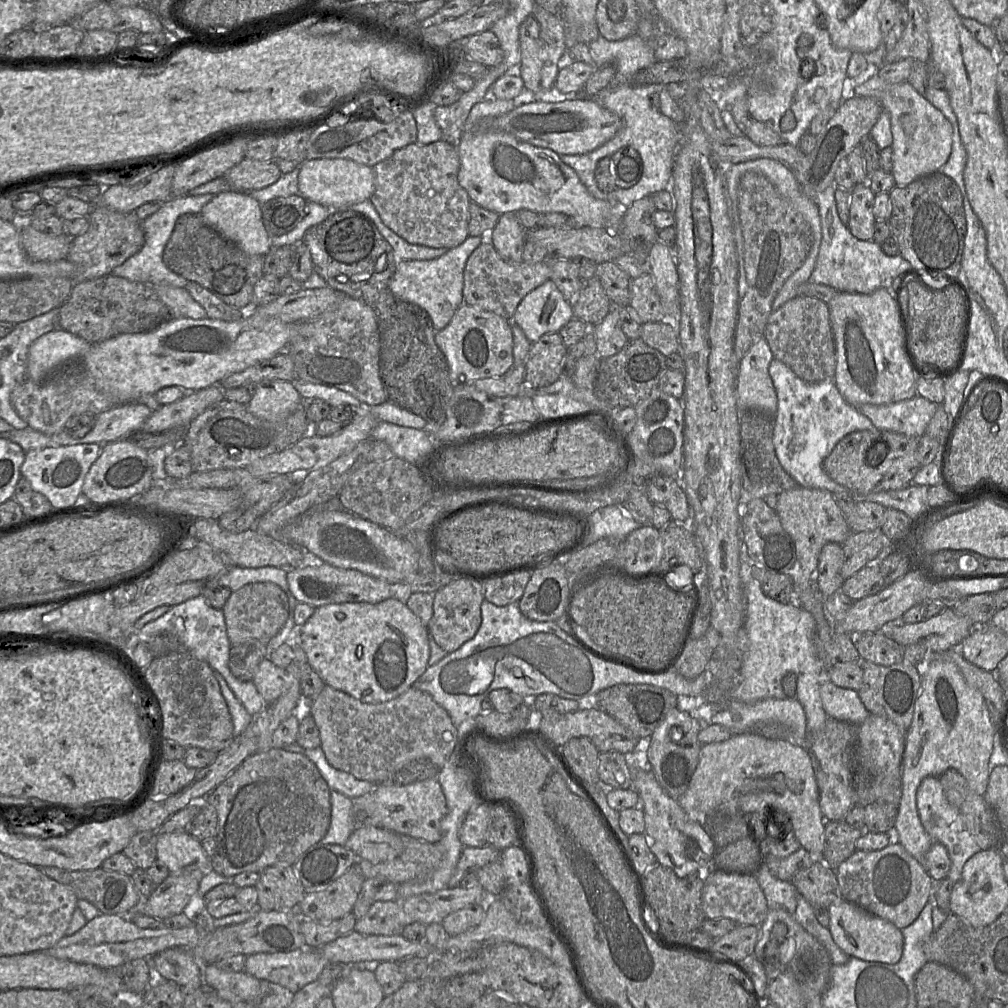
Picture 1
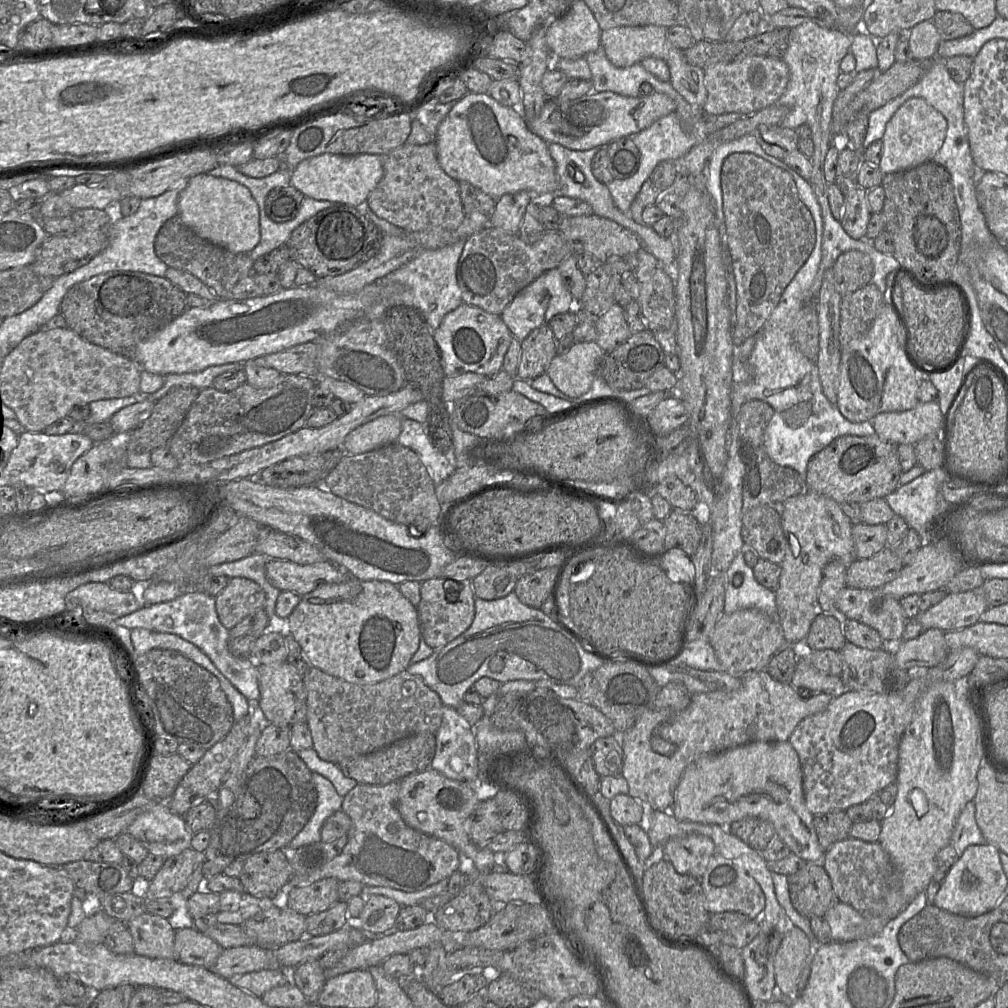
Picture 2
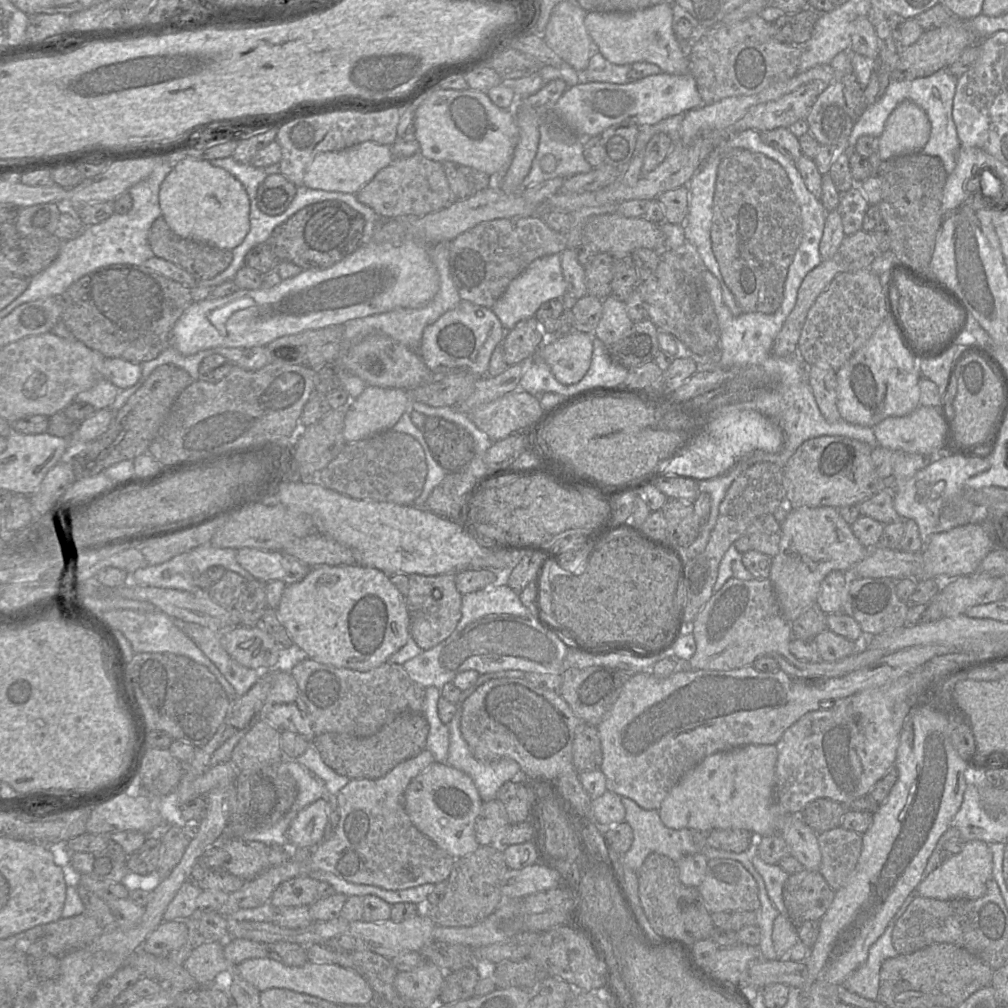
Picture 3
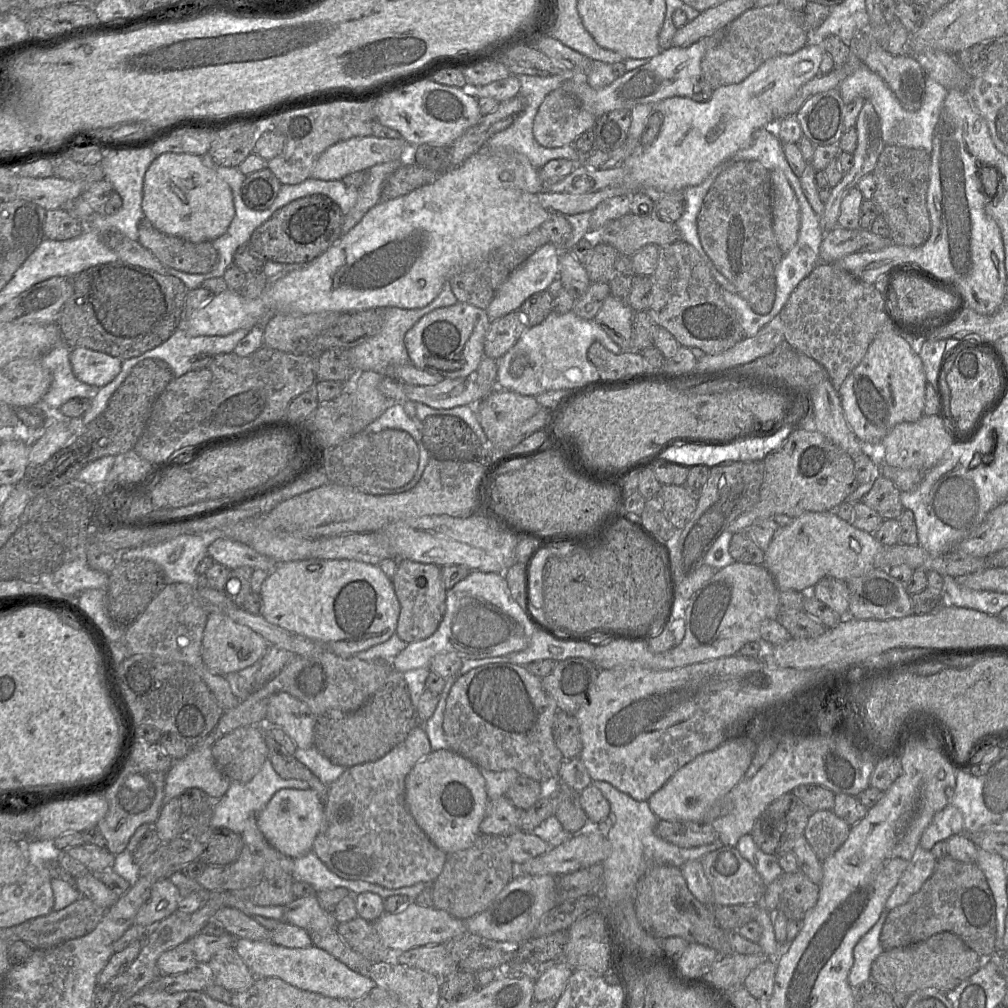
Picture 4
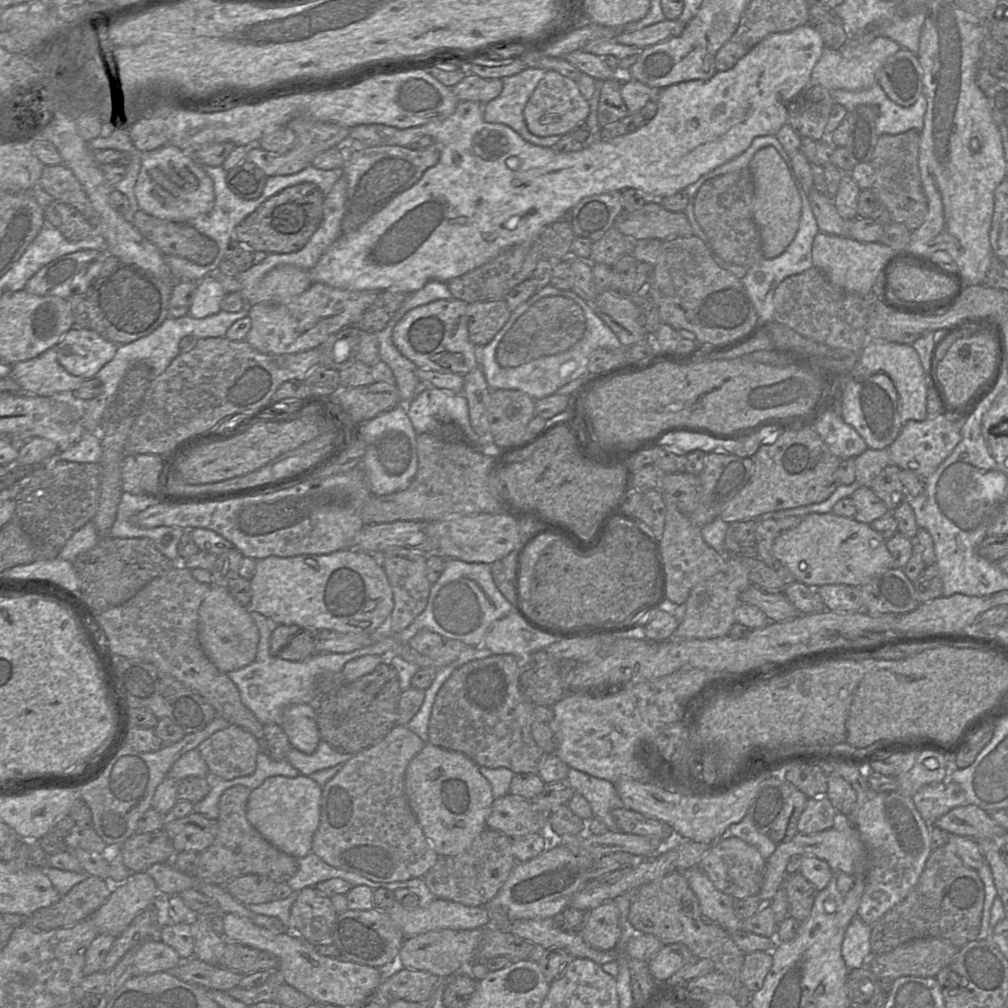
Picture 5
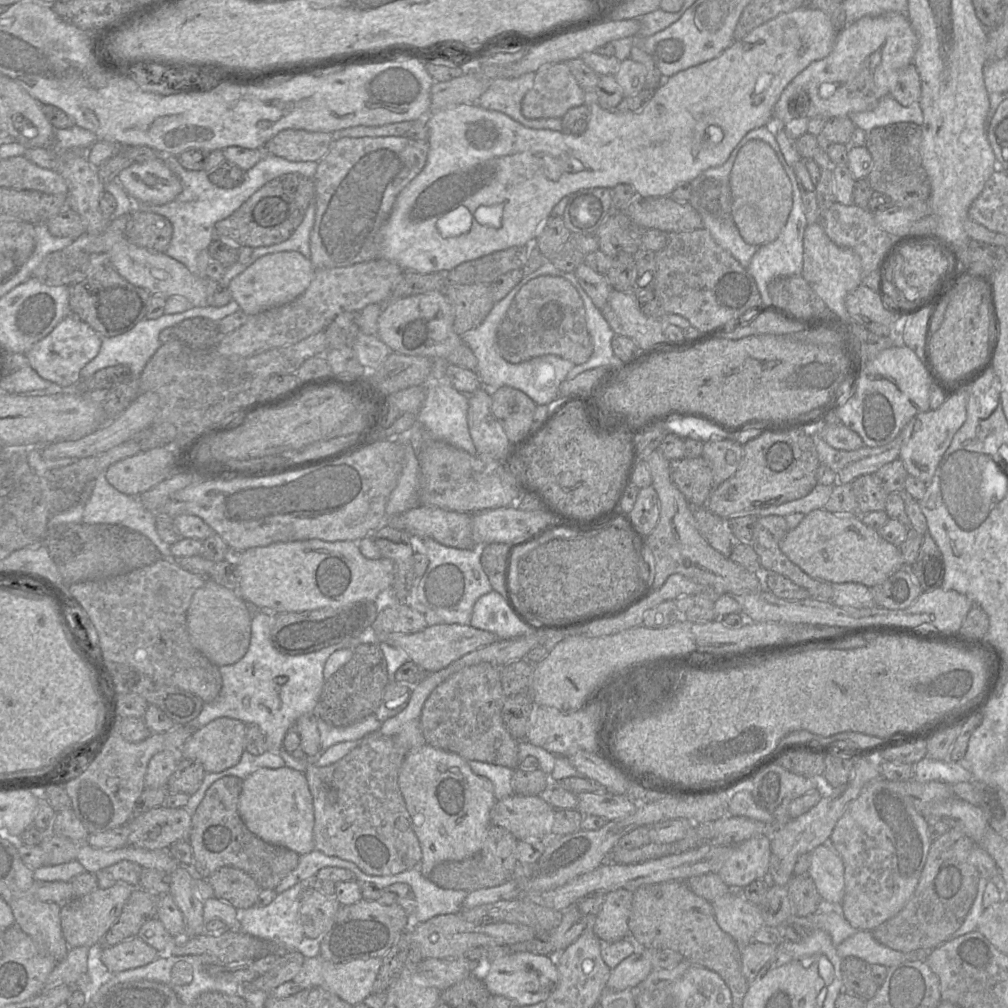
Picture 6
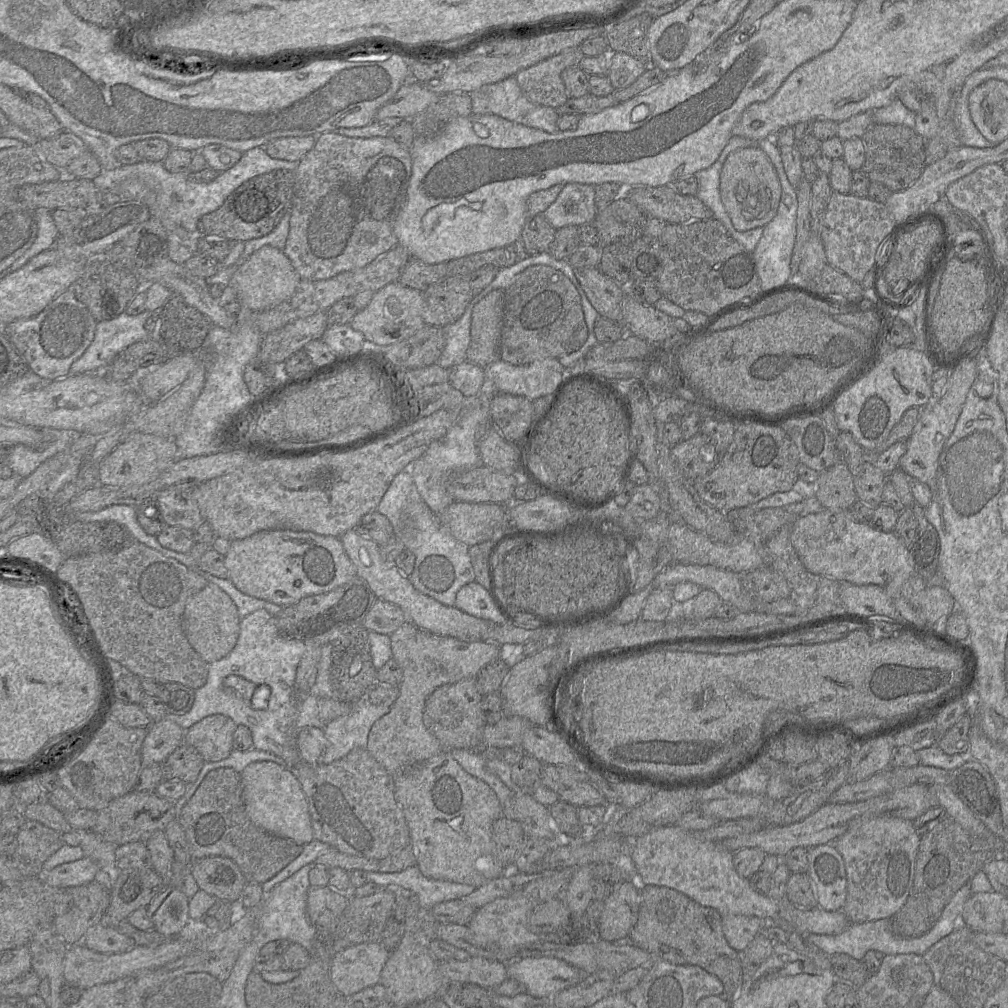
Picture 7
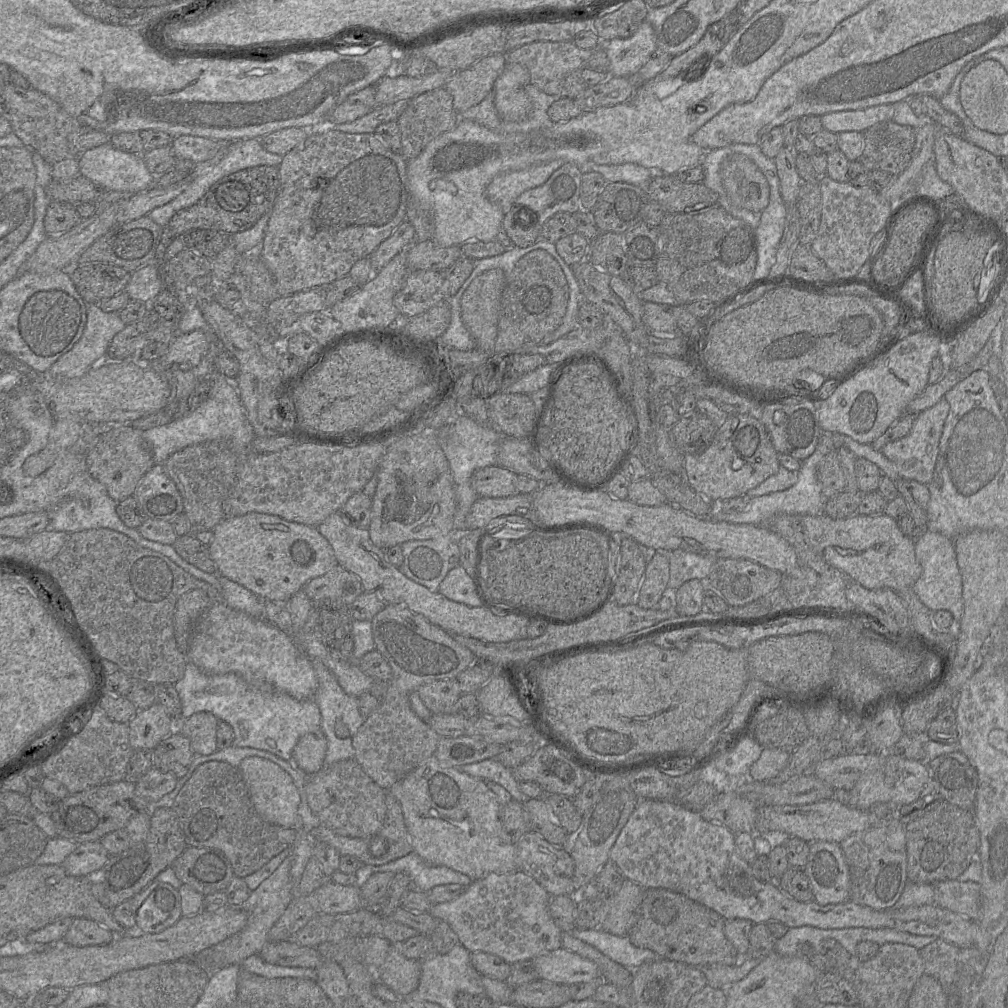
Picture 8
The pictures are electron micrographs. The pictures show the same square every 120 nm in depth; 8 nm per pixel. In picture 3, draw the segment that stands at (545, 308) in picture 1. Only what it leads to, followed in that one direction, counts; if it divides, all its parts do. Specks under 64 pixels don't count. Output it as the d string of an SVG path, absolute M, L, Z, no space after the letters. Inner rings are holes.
M560 254L543 256L532 261L506 288L492 306L503 328L509 331L521 320L533 318L544 302L559 299L567 292L567 285L561 269Z

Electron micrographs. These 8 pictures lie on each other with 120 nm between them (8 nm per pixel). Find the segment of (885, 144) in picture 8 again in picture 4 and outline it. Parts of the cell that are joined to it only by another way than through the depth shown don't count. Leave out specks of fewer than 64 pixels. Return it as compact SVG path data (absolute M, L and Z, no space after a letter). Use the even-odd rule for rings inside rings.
M884 146L873 170L876 189L872 201L890 229L897 245L917 247L927 241L931 231L927 190L931 165L930 152L920 148Z

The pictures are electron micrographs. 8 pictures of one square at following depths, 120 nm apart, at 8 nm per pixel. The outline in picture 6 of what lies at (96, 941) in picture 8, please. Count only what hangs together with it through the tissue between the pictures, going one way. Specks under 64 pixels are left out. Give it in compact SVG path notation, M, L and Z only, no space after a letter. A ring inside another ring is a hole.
M138 937L131 938L114 946L99 945L98 947L93 948L99 948L101 961L113 974L145 966L153 962L160 955L155 948L152 948Z

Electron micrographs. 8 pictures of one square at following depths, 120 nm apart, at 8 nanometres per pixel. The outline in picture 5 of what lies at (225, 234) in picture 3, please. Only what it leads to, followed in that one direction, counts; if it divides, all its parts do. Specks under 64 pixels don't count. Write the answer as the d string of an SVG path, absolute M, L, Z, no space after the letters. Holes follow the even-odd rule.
M166 144L142 155L141 168L134 191L142 211L156 218L177 223L189 223L197 216L210 212L215 205L213 180L188 152L184 152L172 144Z

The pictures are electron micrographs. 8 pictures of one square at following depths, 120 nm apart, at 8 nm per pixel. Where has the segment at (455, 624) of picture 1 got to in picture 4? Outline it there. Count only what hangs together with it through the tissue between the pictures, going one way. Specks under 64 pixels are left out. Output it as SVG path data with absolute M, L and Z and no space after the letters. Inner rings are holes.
M406 559L397 560L392 584L400 604L395 634L406 643L429 638L437 630L446 611L446 592L441 580L441 568Z

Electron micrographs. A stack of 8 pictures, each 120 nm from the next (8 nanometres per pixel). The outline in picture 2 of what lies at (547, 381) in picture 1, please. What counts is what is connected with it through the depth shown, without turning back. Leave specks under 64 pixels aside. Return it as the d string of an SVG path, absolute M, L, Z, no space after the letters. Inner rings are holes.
M545 324L521 341L521 355L515 378L531 381L544 374L557 355L557 340L551 328Z

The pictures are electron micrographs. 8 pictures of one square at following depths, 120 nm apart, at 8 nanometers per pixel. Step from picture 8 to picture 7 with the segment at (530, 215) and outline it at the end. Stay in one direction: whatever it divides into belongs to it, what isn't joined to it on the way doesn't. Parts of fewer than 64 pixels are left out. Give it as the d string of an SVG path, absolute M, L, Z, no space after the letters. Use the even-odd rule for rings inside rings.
M544 214L526 218L520 240L528 255L548 252L555 238L556 229L547 221Z

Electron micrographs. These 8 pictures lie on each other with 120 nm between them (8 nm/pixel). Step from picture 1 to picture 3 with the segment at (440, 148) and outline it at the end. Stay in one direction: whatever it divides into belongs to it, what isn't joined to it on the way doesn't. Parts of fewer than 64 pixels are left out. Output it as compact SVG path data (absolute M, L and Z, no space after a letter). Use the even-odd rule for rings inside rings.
M420 152L406 158L393 158L393 161L388 166L381 169L355 195L361 203L371 207L380 219L423 217L426 214L446 208L456 201L449 187L442 164L424 157Z

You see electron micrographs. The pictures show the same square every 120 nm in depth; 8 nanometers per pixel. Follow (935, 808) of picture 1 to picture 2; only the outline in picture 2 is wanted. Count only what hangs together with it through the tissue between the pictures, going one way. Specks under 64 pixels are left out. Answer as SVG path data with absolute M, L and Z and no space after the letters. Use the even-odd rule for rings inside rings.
M974 800L969 801L961 811L950 843L954 847L958 858L970 845L981 845L987 843L975 819Z

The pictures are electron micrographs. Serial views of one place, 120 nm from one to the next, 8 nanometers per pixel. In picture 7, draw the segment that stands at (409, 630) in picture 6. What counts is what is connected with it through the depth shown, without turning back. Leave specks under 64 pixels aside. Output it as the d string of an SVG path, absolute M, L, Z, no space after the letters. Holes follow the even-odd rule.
M377 599L367 613L363 627L367 631L389 636L406 621L407 617L398 606Z

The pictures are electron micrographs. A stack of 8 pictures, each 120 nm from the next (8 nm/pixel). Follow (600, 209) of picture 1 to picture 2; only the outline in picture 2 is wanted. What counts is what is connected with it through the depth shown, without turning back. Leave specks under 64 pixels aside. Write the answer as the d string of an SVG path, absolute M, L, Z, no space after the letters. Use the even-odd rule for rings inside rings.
M469 92L454 103L439 124L434 142L438 162L448 176L457 182L469 182L495 201L505 194L527 191L540 205L550 205L554 195L559 194L556 164L548 150L548 143L531 132L524 118L512 107L500 104L488 93Z

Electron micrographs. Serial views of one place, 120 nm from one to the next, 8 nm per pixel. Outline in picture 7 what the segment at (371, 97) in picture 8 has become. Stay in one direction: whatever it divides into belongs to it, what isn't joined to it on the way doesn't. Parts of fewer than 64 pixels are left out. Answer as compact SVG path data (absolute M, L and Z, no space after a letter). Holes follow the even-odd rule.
M409 79L389 102L378 109L375 120L388 117L411 119L436 102L439 96L426 88L423 83Z

